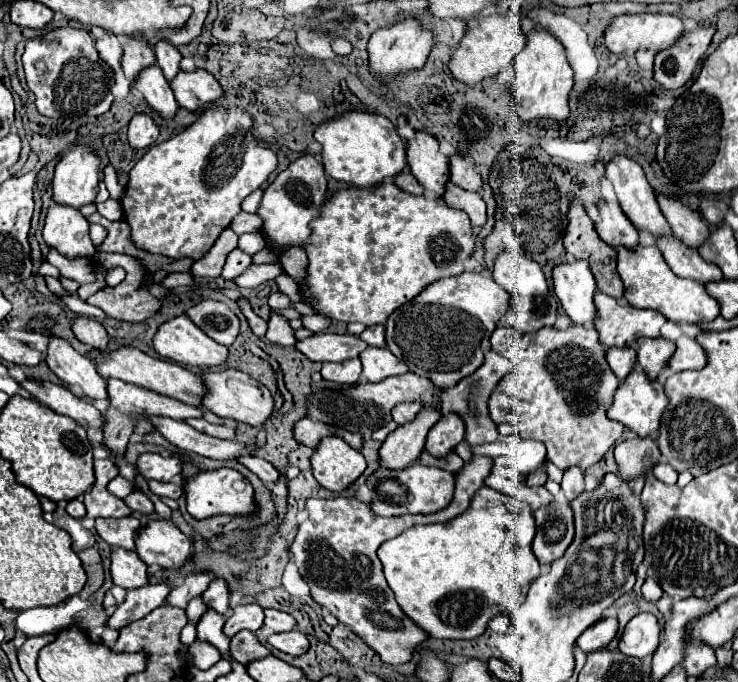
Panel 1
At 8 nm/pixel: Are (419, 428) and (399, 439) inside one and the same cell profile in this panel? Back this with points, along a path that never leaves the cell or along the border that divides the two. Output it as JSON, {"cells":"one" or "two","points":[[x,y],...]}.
{"cells":"one","points":[[408,434]]}

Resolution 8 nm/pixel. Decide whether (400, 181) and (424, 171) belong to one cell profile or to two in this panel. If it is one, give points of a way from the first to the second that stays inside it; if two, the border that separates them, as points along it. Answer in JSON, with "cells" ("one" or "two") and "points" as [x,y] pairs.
{"cells":"two","points":[[407,167],[409,167],[409,169],[412,171],[412,174],[420,183],[420,186],[426,191],[426,194]]}

